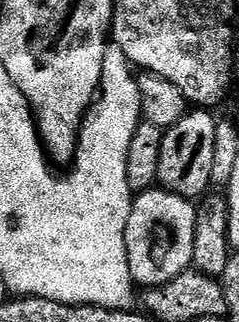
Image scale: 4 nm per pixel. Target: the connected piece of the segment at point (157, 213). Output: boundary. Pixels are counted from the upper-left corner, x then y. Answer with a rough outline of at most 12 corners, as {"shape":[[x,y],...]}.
{"shape":[[138,197],[127,226],[131,278],[171,286],[195,263],[196,205]]}

